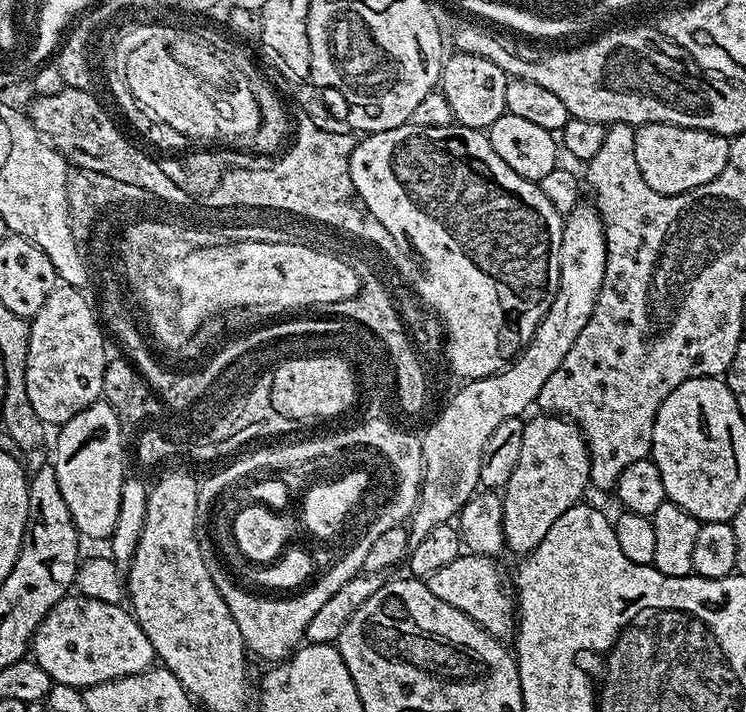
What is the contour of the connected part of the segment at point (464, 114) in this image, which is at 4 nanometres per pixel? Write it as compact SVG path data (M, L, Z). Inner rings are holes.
M453 51L440 71L438 91L445 96L453 111L453 121L467 128L487 130L506 111L506 86L510 77L494 62L481 56Z

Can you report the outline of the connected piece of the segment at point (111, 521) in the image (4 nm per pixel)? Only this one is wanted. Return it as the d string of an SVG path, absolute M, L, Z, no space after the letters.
M102 398L95 404L86 406L70 422L59 425L56 436L56 461L50 467L56 472L58 490L62 490L62 499L66 502L66 510L70 510L70 518L74 518L74 526L81 537L92 540L107 541L118 522L118 505L122 503L122 482L126 475L124 469L125 433L119 424L119 411L107 404Z

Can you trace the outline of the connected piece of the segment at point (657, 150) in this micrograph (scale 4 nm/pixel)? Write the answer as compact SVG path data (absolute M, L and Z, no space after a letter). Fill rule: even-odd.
M641 124L636 128L634 138L634 159L638 161L638 170L642 170L642 178L658 194L682 194L686 190L694 190L698 186L706 186L718 174L722 174L722 166L726 166L730 154L729 137L719 136L706 130L694 130L682 126L670 126L669 124Z

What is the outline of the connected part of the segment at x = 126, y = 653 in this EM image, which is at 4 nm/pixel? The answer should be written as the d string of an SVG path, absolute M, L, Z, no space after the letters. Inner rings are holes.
M81 594L62 597L54 610L42 618L32 636L30 656L55 683L65 683L81 690L146 672L157 659L154 646L127 607Z

